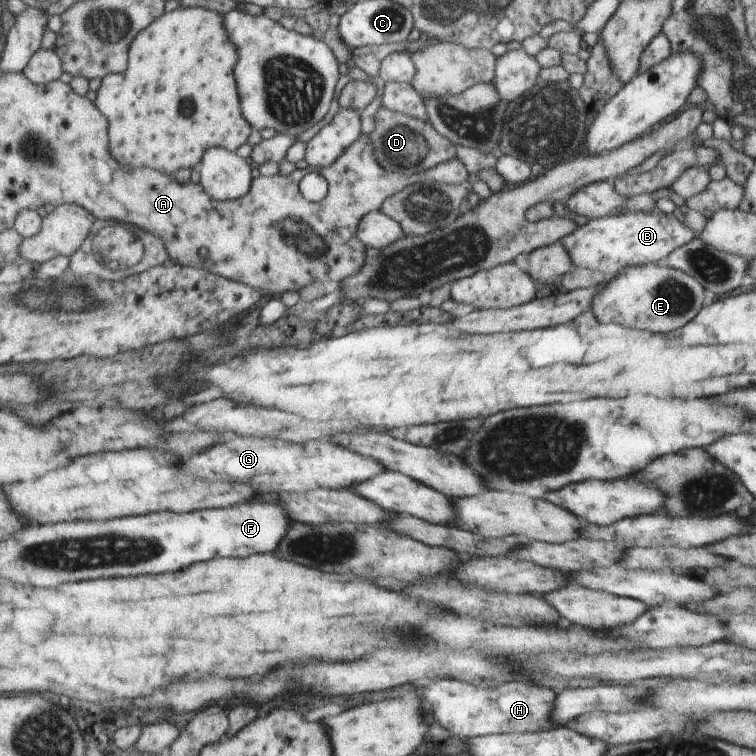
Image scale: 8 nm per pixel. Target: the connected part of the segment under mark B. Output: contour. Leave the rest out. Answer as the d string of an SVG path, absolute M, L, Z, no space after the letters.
M654 208L650 212L630 211L592 219L565 236L560 243L567 248L576 268L600 271L609 280L627 267L663 262L673 250L688 244L696 236L679 213L667 215Z

